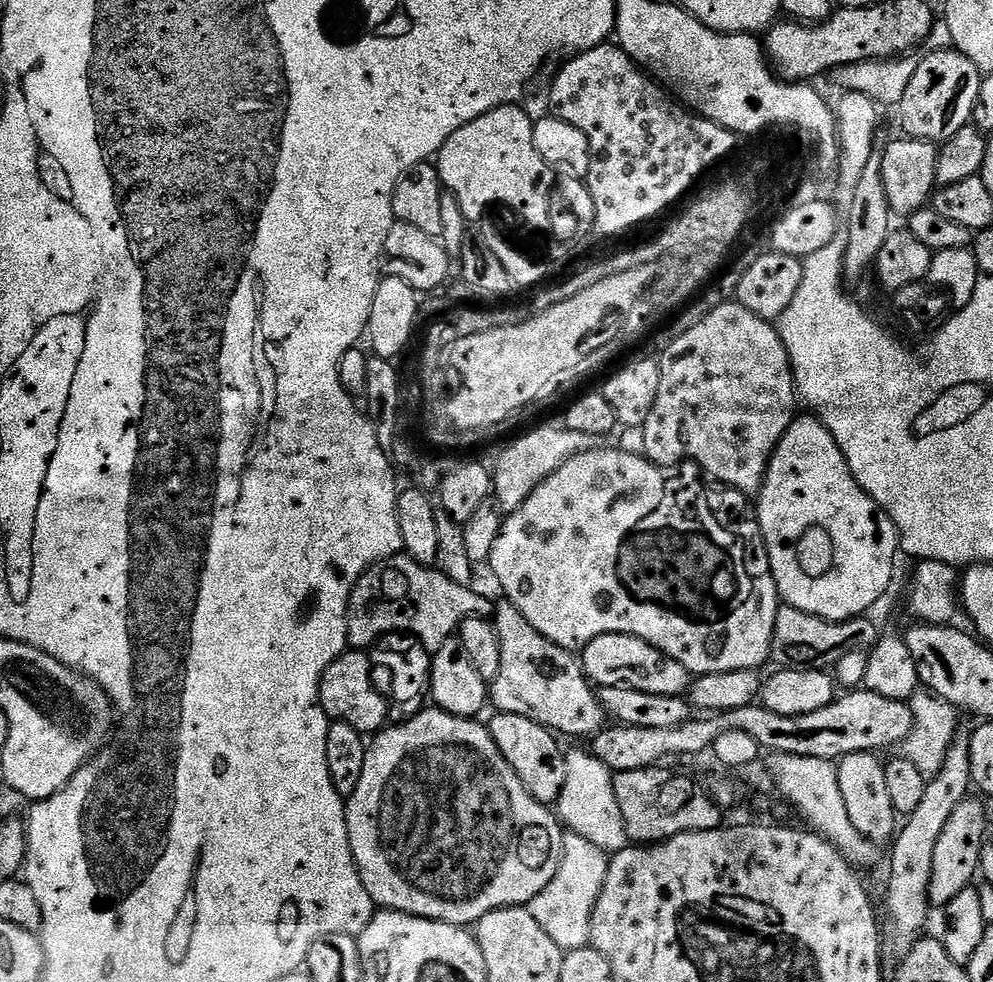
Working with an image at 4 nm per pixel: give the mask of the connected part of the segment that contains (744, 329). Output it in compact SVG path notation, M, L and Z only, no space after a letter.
M735 302L720 304L713 312L706 313L697 324L690 325L677 340L670 341L668 349L658 356L658 363L660 366L658 398L654 398L654 410L650 410L650 418L646 418L643 426L646 434L644 456L664 470L671 469L671 464L676 464L679 460L693 460L698 467L705 468L714 479L729 484L729 486L724 485L729 489L737 488L738 491L755 497L759 493L760 487L764 485L764 475L778 442L784 437L786 430L798 415L798 409L796 409L796 404L798 408L798 397L796 383L792 377L792 363L786 354L786 346L782 342L779 331L769 321L750 314L750 310L746 310L740 304Z

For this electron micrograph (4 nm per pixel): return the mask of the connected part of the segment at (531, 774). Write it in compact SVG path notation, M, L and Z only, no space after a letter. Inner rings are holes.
M496 712L493 717L492 721L487 721L486 727L498 750L502 750L502 758L510 762L514 774L522 778L522 786L530 790L539 804L555 805L562 794L562 786L566 786L566 752L560 749L561 741L551 728L544 728L530 718L522 718L522 714Z

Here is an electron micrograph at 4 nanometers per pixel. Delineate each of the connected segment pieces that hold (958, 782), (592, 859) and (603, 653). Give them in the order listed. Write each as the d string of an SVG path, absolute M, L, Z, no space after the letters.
M957 735L945 756L944 768L937 776L928 780L922 803L903 821L891 841L892 869L888 872L888 889L884 892L884 908L888 911L888 928L896 943L897 953L903 954L921 939L924 927L928 924L928 891L930 890L930 870L934 870L934 849L938 838L942 838L950 814L964 800L969 799L968 788L973 787L970 770L970 746L967 735Z
M568 832L564 837L564 857L558 866L558 874L526 905L534 914L534 922L554 938L562 950L570 948L587 948L592 938L592 915L598 902L598 894L606 882L609 853L598 850L594 842L587 838L578 838L578 834Z
M602 634L584 647L582 663L585 676L600 688L633 688L659 696L684 696L690 688L690 674L682 662L674 662L637 636Z

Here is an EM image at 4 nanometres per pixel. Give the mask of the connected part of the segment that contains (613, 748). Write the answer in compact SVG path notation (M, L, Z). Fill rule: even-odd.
M848 690L837 695L822 710L810 710L810 714L774 714L774 710L764 707L763 703L757 702L750 706L742 706L738 710L730 710L719 714L709 715L707 718L693 718L682 726L673 728L630 728L626 724L605 726L591 737L590 751L612 773L625 772L626 770L642 770L643 768L657 767L667 756L696 756L699 752L707 753L713 742L724 732L742 732L750 734L754 742L758 742L765 753L775 754L802 754L806 758L822 758L838 762L844 756L855 752L883 753L883 748L894 749L900 746L910 734L915 724L914 714L908 702L895 700L894 698L882 698L882 694L874 694L867 690Z

